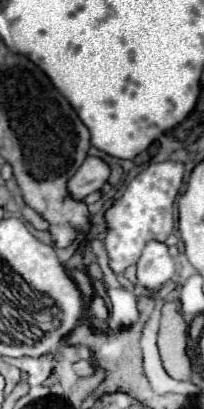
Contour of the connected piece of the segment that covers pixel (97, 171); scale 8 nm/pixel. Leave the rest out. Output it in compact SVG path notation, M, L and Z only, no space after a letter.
M88 156L80 170L68 182L68 190L72 192L74 198L86 198L88 194L100 190L108 182L108 178L110 166L98 156Z

